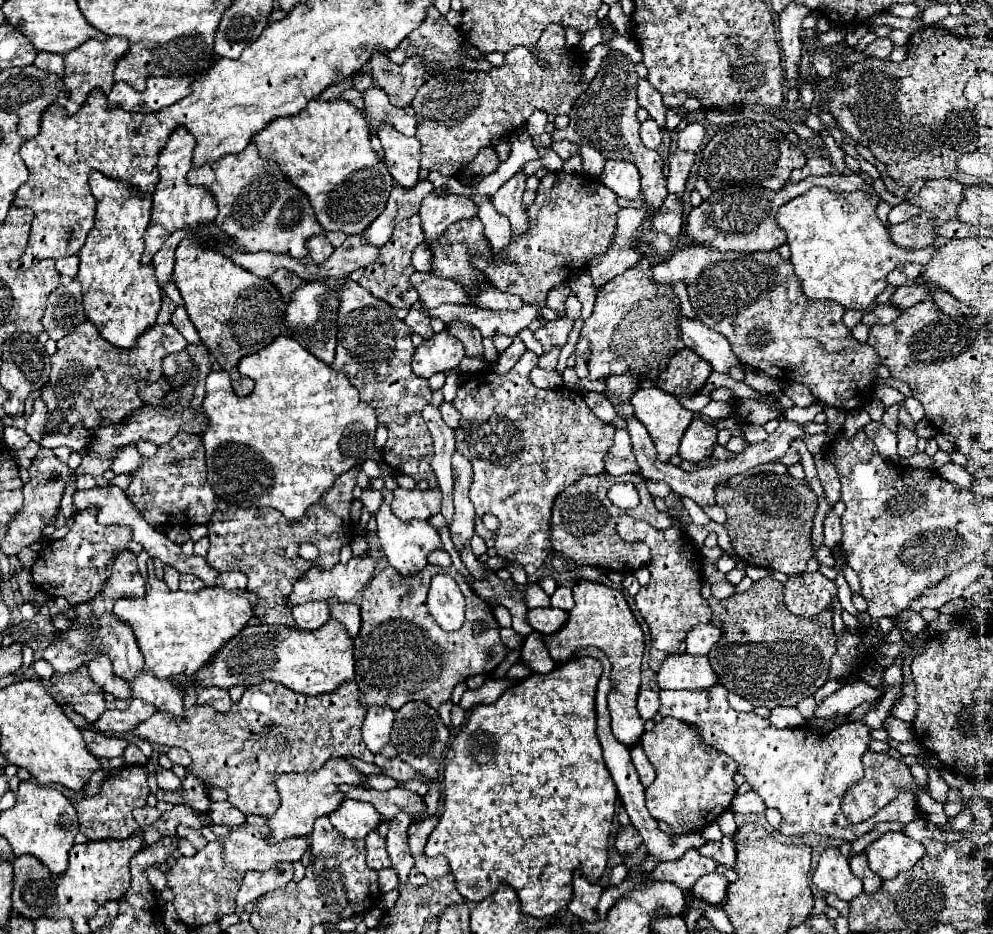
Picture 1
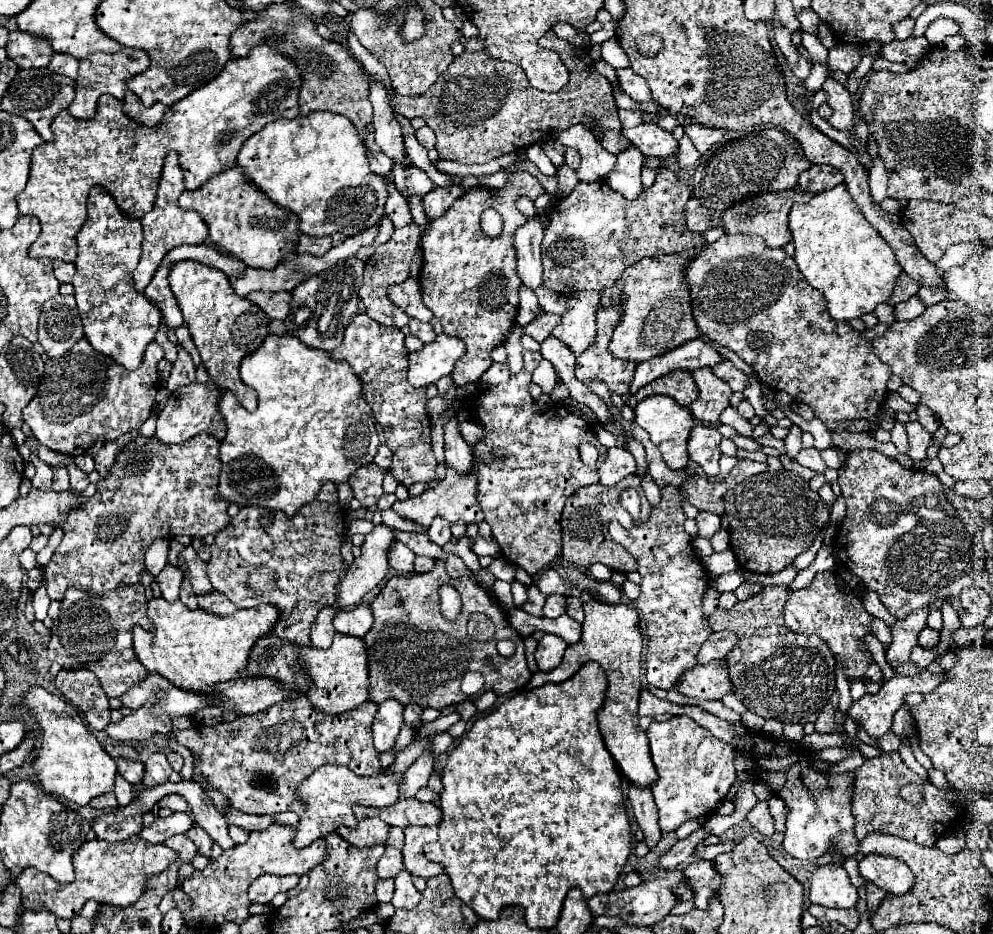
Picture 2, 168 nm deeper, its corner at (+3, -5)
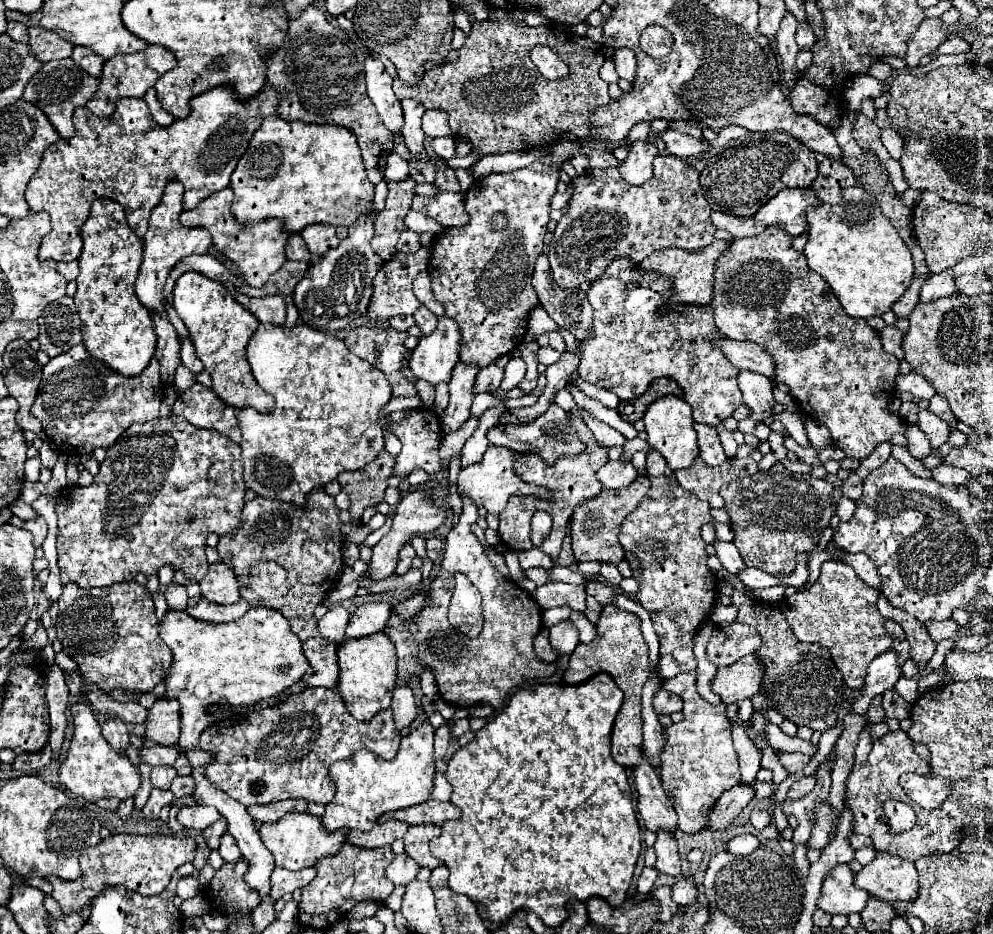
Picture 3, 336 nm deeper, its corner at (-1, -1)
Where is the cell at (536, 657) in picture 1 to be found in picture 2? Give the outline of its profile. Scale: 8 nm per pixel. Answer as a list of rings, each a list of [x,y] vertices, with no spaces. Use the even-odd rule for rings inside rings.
[[[545,634],[537,646],[537,652],[535,652],[535,660],[539,664],[539,670],[547,672],[547,670],[553,670],[557,664],[561,664],[561,658],[563,658],[563,652],[567,646],[569,644],[563,638],[553,636],[553,634]]]

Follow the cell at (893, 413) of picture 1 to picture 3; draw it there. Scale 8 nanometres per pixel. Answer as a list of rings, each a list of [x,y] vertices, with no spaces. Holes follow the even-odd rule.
[[[907,424],[903,434],[905,434],[905,438],[907,438],[907,448],[909,448],[909,452],[911,452],[915,458],[923,460],[925,456],[931,454],[929,440],[927,440],[927,436],[919,430],[917,424]]]

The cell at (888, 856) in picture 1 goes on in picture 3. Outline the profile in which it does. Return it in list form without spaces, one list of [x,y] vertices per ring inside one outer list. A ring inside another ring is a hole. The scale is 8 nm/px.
[[[877,852],[877,856],[855,874],[855,886],[885,902],[913,900],[919,890],[919,878],[911,860]]]

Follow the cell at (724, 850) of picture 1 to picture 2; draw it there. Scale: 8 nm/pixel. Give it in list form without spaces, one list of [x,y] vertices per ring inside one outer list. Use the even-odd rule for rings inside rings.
[[[697,860],[697,862],[689,864],[683,870],[683,874],[685,874],[687,886],[691,886],[691,890],[693,890],[695,908],[701,910],[708,908],[709,898],[713,896],[713,892],[721,884],[721,876],[717,874],[713,862],[711,860]]]

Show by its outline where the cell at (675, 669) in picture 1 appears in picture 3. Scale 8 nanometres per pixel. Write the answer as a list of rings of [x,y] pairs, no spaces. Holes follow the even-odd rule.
[[[745,656],[739,662],[717,668],[711,680],[711,690],[721,696],[725,704],[735,704],[737,700],[751,698],[761,690],[761,664],[755,656]]]

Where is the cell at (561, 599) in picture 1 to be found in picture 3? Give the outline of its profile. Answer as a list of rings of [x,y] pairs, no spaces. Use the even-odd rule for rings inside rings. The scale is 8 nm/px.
[[[587,596],[587,608],[585,608],[585,616],[593,622],[593,624],[597,624],[597,620],[599,620],[599,612],[601,612],[601,604],[593,598],[593,596]]]

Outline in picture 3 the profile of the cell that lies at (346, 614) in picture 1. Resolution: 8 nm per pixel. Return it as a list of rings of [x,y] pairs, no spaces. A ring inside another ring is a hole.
[[[367,602],[355,608],[347,624],[349,638],[361,638],[381,632],[389,620],[391,606],[387,602]]]

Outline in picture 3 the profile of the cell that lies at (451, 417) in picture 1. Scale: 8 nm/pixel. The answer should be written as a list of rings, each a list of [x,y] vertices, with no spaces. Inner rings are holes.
[[[551,404],[545,414],[541,414],[535,422],[529,422],[525,426],[495,424],[493,428],[489,428],[487,438],[489,438],[489,444],[507,446],[507,448],[517,450],[517,452],[519,450],[537,450],[547,462],[561,456],[561,454],[579,454],[585,450],[585,444],[577,438],[577,434],[573,434],[573,430],[569,430],[567,412],[561,410],[557,404]]]

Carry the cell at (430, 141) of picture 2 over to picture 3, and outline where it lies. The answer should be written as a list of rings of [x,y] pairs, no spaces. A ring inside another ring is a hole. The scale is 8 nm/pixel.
[[[445,136],[445,138],[431,138],[431,146],[433,146],[433,152],[443,158],[443,160],[449,160],[455,156],[455,140]]]

